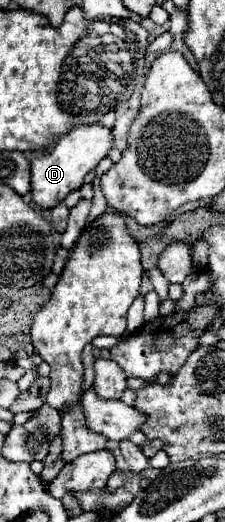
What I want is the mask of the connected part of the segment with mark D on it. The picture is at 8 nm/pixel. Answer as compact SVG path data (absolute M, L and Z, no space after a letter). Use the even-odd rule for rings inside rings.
M90 124L90 126L74 126L64 138L58 138L44 154L34 154L32 164L32 200L44 210L50 210L64 202L64 198L84 184L84 178L90 170L98 166L98 162L108 154L114 146L114 138L108 128Z

